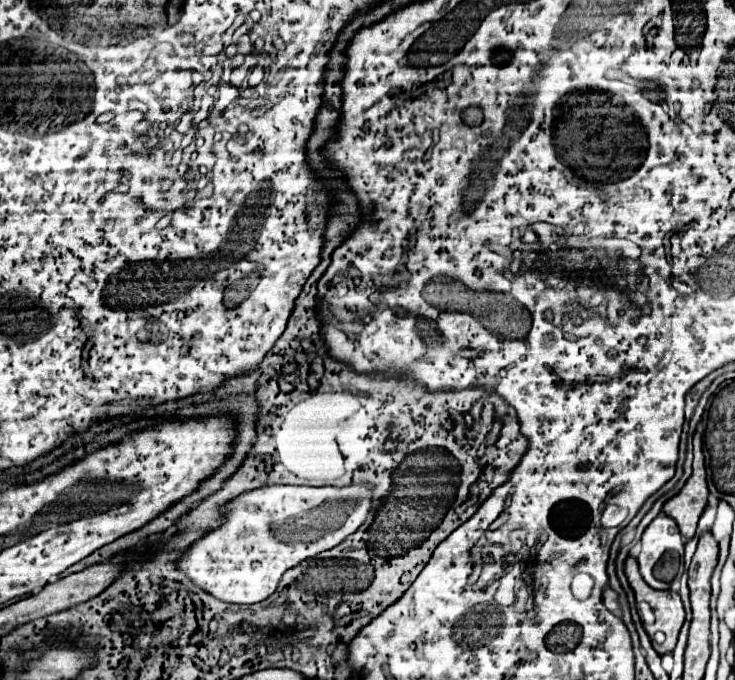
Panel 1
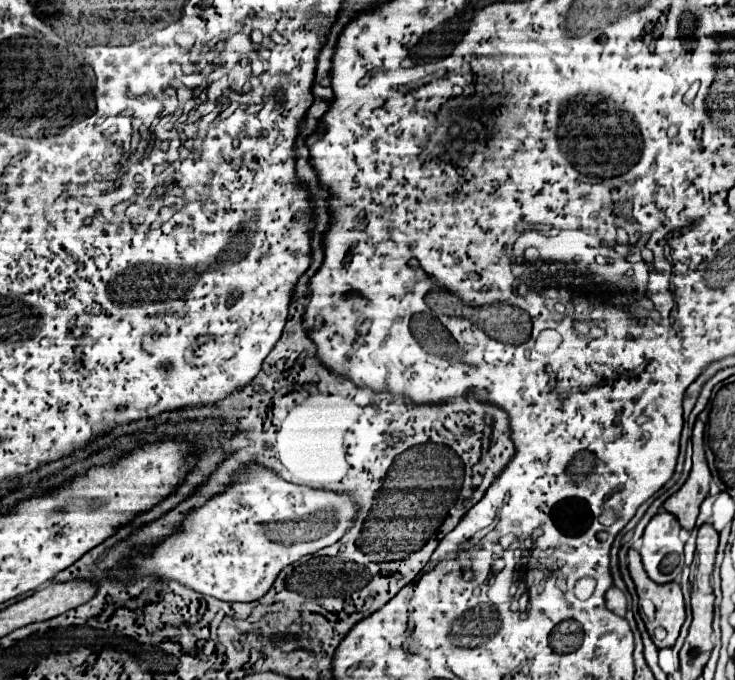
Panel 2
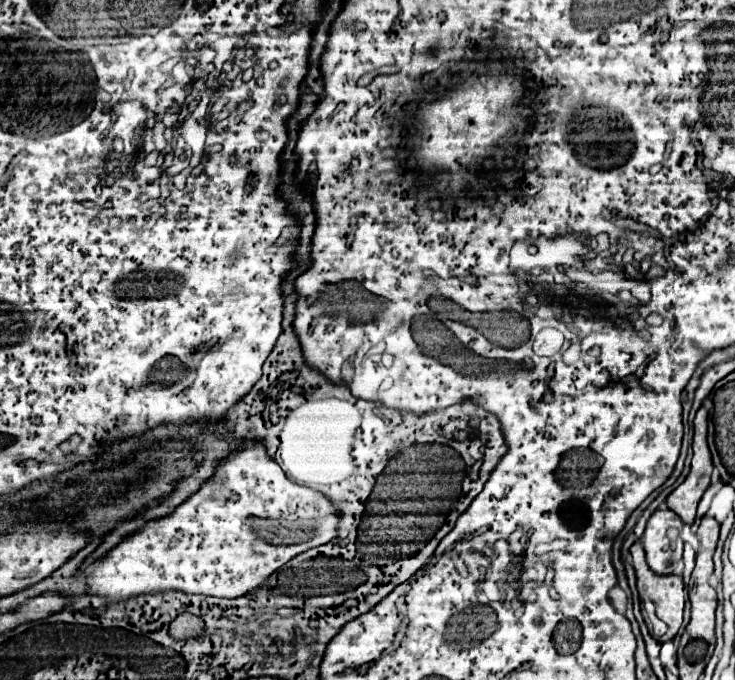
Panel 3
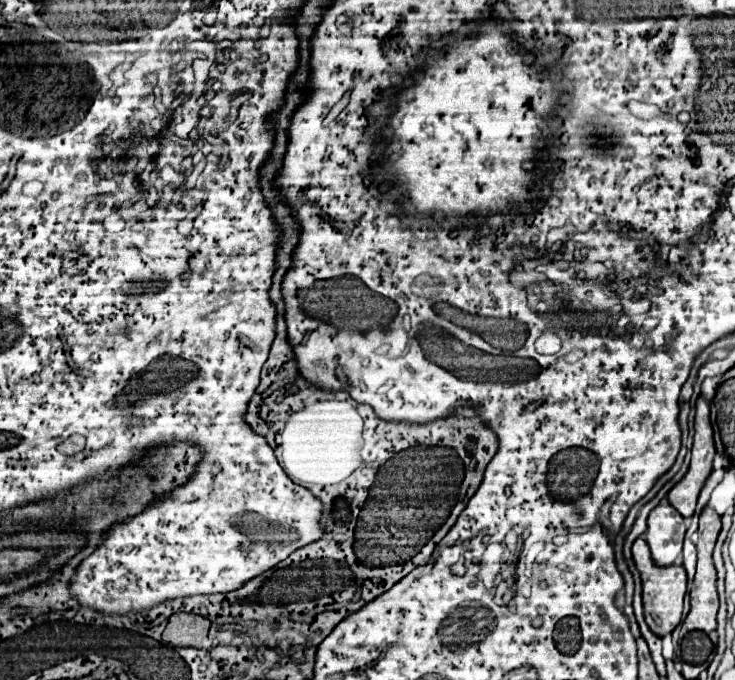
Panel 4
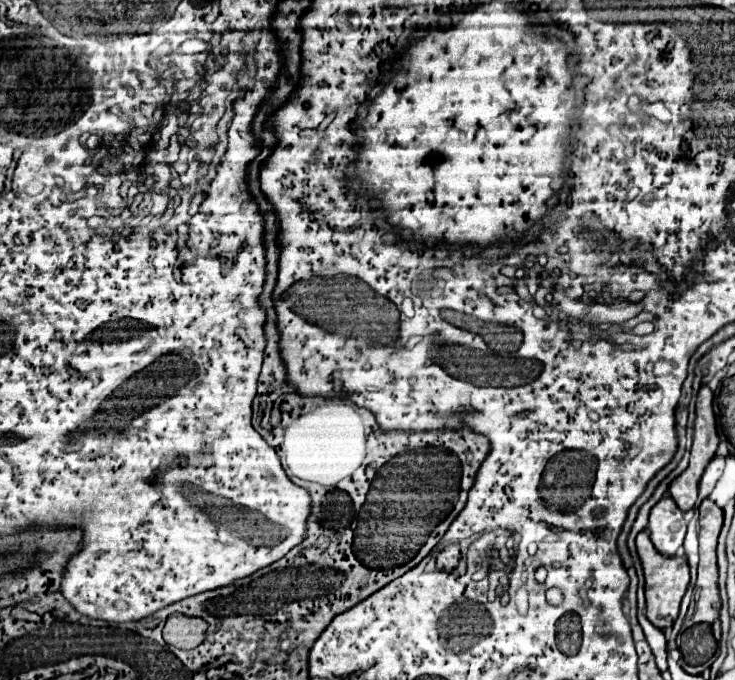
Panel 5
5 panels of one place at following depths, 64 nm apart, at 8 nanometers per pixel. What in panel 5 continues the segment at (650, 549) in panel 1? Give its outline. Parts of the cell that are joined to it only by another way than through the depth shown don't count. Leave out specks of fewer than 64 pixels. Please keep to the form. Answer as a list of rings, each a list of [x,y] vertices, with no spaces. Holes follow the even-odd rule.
[[[668,494],[650,510],[648,530],[652,544],[660,554],[676,556],[682,548],[682,540],[686,534],[684,514]]]

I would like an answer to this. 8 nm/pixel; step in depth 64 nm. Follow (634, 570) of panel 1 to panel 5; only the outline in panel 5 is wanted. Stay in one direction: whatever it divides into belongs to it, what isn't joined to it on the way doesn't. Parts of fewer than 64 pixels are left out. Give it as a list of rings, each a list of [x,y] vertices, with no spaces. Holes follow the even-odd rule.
[[[640,532],[636,536],[636,552],[640,556],[640,562],[642,562],[642,570],[644,570],[644,578],[646,578],[646,616],[648,620],[664,630],[664,628],[670,628],[674,624],[674,620],[678,618],[678,612],[680,612],[680,602],[682,602],[682,596],[688,588],[688,582],[690,582],[690,574],[688,574],[688,562],[686,558],[666,558],[662,554],[658,554],[648,538],[648,532]]]

